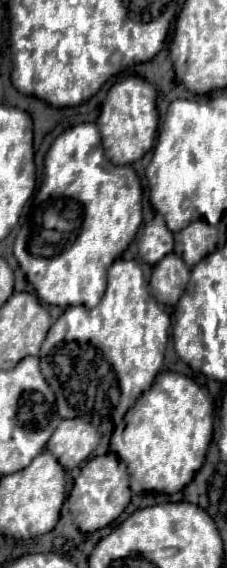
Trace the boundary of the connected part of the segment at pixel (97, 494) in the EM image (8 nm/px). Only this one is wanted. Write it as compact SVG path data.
M113 452L91 458L81 468L81 474L75 478L75 486L67 498L67 506L81 532L95 532L99 528L109 526L115 518L121 516L121 512L127 508L129 502L131 502L131 490L129 490L127 466Z

